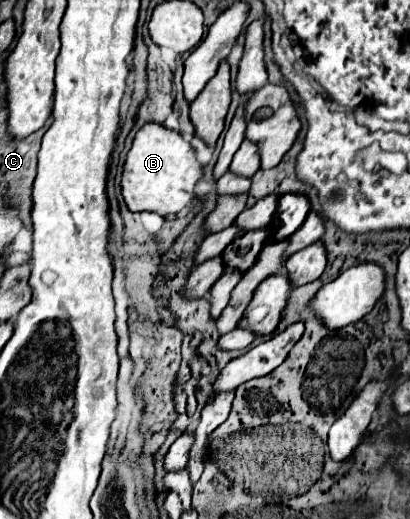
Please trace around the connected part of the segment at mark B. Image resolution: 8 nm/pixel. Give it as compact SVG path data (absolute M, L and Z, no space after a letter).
M148 123L136 133L132 149L128 151L122 175L122 195L130 211L154 211L162 217L178 215L182 209L190 207L194 187L200 177L202 167L192 145L184 141L180 133L156 123Z

